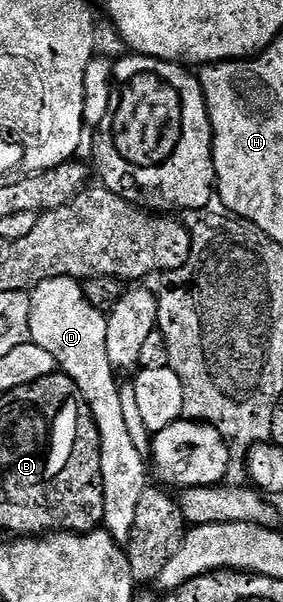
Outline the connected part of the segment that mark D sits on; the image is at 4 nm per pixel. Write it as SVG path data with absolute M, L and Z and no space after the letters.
M51 278L39 282L30 291L28 337L38 348L46 348L46 352L54 356L57 367L66 376L70 376L70 380L74 380L76 391L83 396L84 403L90 408L100 437L100 471L104 489L102 526L113 541L124 544L134 528L134 512L138 508L142 492L149 485L150 470L142 452L134 448L126 420L122 416L120 386L106 352L107 323L105 311L88 303L83 285L77 279Z

